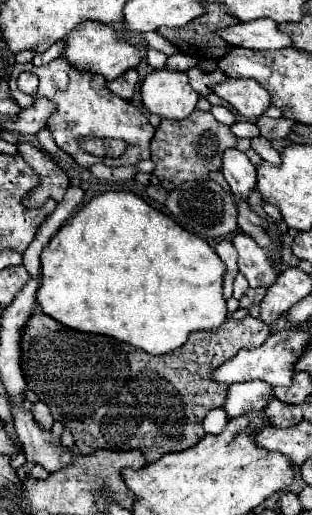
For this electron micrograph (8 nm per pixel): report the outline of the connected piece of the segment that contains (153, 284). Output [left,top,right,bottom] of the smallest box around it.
[37,191,227,355]

